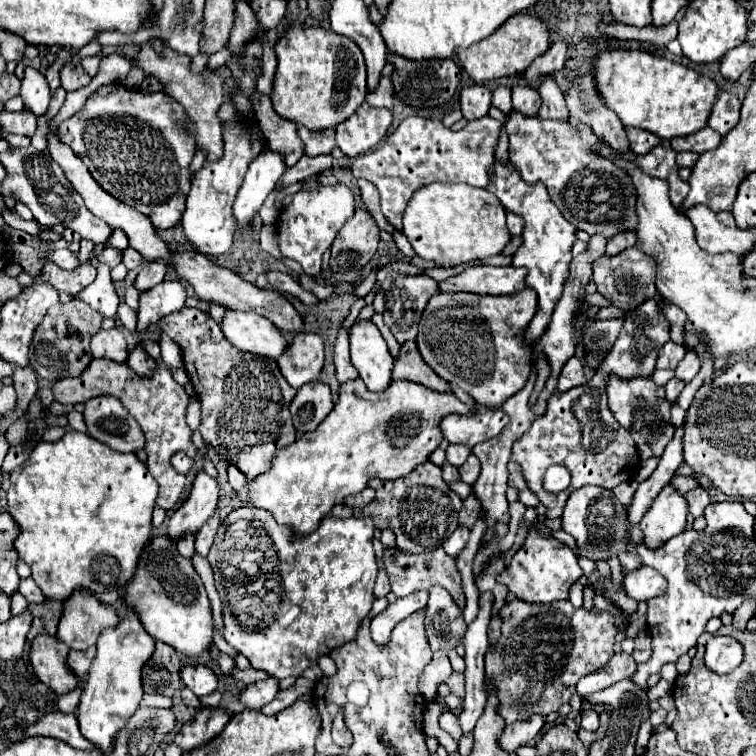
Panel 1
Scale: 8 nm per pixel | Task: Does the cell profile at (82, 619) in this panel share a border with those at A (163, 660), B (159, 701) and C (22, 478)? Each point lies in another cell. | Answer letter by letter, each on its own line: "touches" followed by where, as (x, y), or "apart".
A: apart
B: apart
C: touches (82, 587)

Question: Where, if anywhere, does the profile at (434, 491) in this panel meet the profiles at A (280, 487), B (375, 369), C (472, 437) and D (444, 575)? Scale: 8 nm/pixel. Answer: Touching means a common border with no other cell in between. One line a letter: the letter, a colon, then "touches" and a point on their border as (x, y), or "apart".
A: touches (398, 478)
B: apart
C: apart
D: touches (419, 553)

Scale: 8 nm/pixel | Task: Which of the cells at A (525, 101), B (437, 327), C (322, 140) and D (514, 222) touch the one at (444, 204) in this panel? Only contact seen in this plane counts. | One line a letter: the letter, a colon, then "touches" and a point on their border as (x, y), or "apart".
A: apart
B: apart
C: apart
D: touches (507, 225)

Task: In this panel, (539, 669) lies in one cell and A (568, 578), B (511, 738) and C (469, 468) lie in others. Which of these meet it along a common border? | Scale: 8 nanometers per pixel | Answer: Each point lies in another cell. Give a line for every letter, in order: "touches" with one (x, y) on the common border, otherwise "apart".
A: touches (540, 602)
B: touches (526, 718)
C: apart

